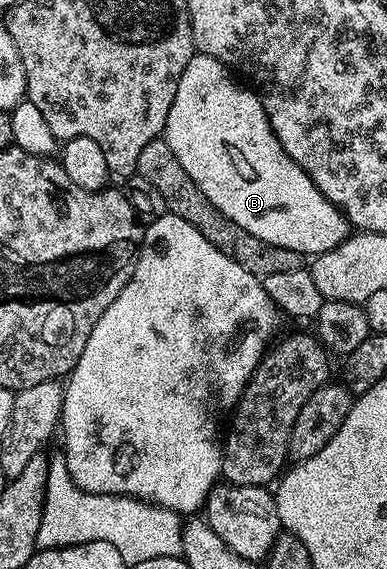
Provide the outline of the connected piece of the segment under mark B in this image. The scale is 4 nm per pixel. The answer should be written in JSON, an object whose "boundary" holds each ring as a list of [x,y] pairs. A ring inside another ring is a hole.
{"boundary":[[[199,53],[193,54],[192,60],[186,65],[186,69],[178,81],[178,93],[174,93],[174,105],[170,105],[170,113],[166,117],[166,125],[164,126],[162,137],[170,145],[170,153],[174,153],[174,157],[178,157],[178,162],[182,165],[182,169],[186,169],[186,173],[190,173],[190,181],[194,181],[194,185],[198,185],[198,189],[202,189],[202,193],[206,193],[206,197],[210,197],[214,209],[226,213],[226,217],[230,217],[230,221],[234,221],[234,225],[242,225],[242,229],[248,230],[249,233],[254,233],[254,237],[262,237],[262,241],[270,241],[270,245],[282,245],[282,249],[294,249],[299,255],[305,257],[315,257],[334,249],[350,234],[348,218],[321,193],[318,185],[314,185],[314,181],[310,181],[308,172],[303,171],[288,156],[286,149],[282,149],[282,145],[266,117],[259,94],[251,86],[248,86],[249,88],[243,87],[242,84],[235,83],[232,78],[234,78],[233,72],[214,57]]]}

